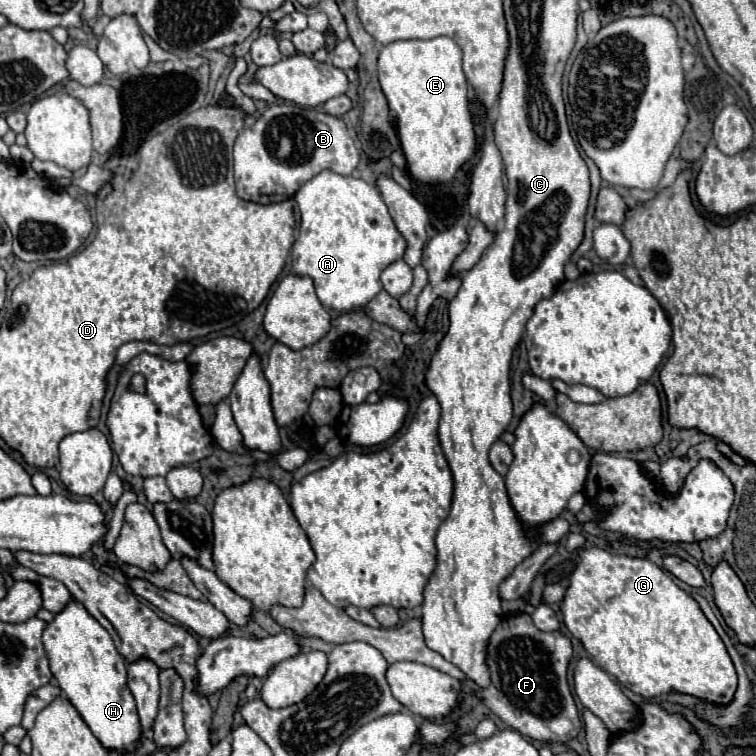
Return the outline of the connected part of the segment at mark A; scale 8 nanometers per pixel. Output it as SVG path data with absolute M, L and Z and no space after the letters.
M322 171L294 195L300 207L300 233L292 245L292 271L310 277L326 309L362 309L380 289L380 273L398 261L406 249L378 189L356 177Z

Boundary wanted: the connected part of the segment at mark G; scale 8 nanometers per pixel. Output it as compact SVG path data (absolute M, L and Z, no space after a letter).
M598 547L584 549L580 553L580 563L568 579L562 613L568 631L580 639L588 655L632 693L652 699L676 691L710 701L714 705L732 703L738 677L720 635L702 613L696 599L680 589L670 575L650 559L612 555Z

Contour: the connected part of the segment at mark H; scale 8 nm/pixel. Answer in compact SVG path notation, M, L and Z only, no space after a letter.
M72 599L46 625L42 643L52 675L98 741L106 749L134 751L140 745L138 713L134 713L134 697L126 685L126 661L116 651L110 633L86 611L80 601Z

